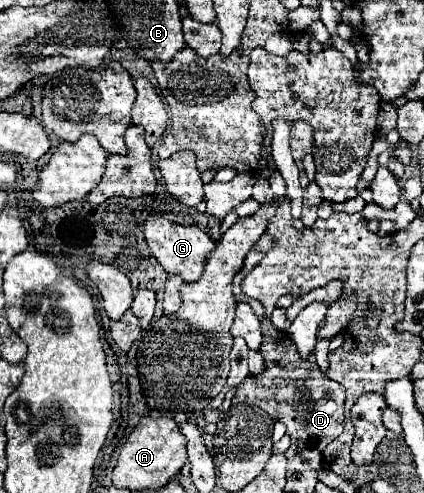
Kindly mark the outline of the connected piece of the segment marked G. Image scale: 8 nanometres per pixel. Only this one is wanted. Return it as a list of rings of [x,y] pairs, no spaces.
[[[149,215],[145,221],[145,241],[153,253],[153,257],[163,265],[167,273],[181,275],[183,281],[193,283],[201,277],[203,267],[207,263],[209,253],[215,249],[215,241],[201,231],[199,227],[183,227],[177,223],[171,223],[159,215]]]

